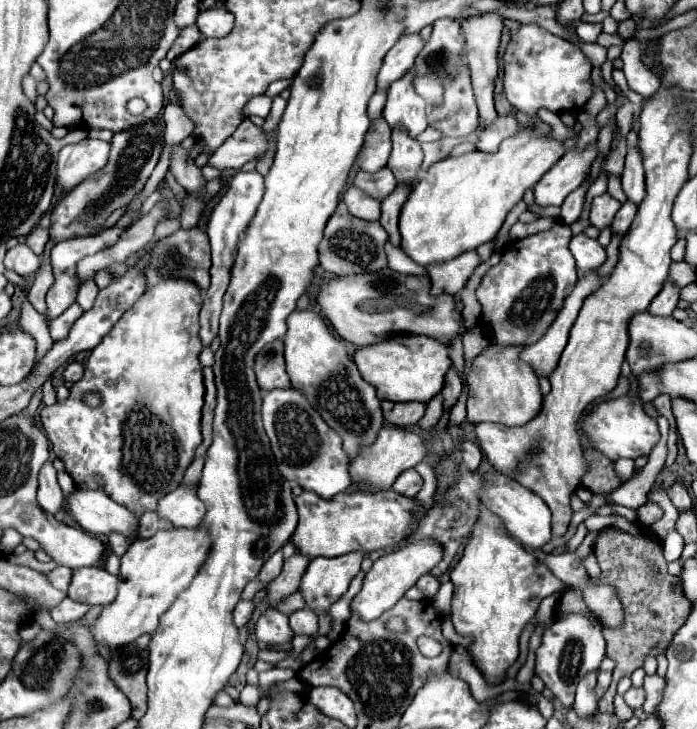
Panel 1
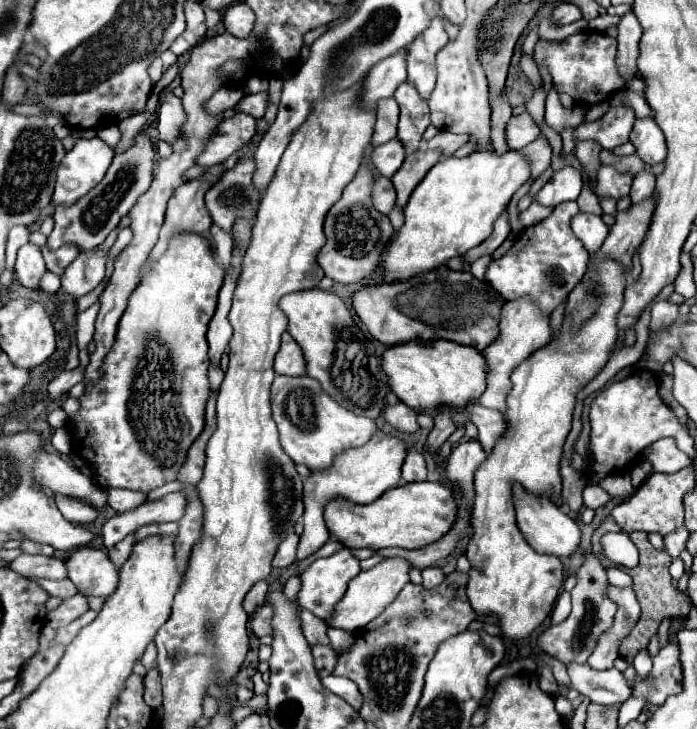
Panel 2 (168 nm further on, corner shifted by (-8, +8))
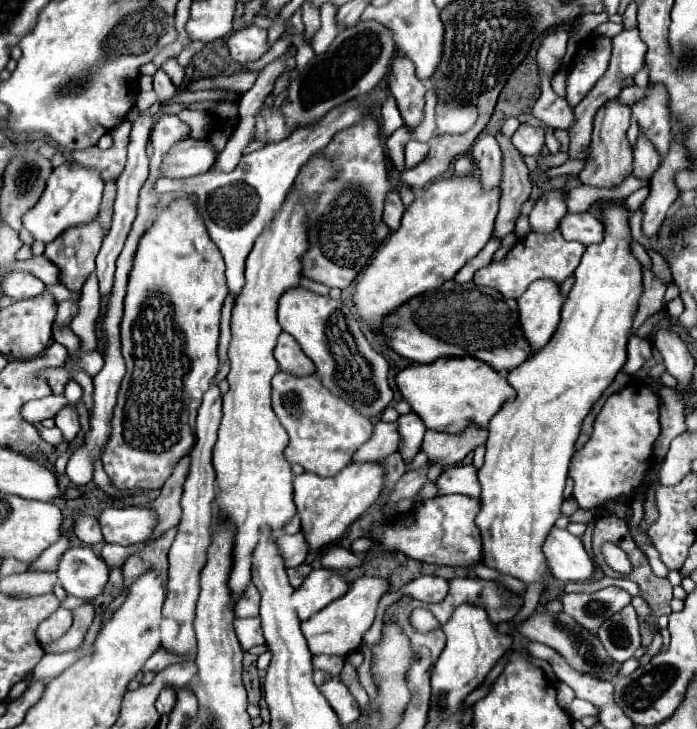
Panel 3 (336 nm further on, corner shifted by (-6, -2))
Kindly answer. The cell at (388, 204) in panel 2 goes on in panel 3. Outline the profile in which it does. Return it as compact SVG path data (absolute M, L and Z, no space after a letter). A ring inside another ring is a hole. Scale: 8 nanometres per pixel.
M390 192L386 198L386 206L384 206L384 222L390 226L390 230L400 228L400 218L402 218L404 210L406 208L404 208L398 192Z

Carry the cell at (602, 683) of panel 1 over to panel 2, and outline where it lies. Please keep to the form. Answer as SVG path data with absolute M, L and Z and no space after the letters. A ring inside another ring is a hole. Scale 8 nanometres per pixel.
M584 664L578 668L568 668L568 676L572 680L572 688L590 698L590 702L594 704L622 704L632 694L622 672L618 672L616 668L592 672L592 668Z

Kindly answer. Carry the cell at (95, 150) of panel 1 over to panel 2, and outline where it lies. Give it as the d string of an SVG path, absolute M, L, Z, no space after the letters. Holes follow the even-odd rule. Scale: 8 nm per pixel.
M100 138L78 140L58 166L52 204L74 204L80 200L104 178L112 158L114 148L110 148Z

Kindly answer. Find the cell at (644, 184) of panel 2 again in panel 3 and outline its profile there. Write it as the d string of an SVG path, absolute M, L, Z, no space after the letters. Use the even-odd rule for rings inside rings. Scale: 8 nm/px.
M640 134L636 144L634 144L634 164L632 164L632 174L638 178L646 178L650 180L650 174L656 170L656 166L660 164L660 154L658 150L652 146L652 142Z

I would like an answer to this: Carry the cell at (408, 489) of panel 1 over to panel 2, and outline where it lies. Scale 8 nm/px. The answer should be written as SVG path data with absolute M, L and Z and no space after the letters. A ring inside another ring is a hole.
M418 450L408 452L406 462L402 466L402 480L404 482L424 482L426 474L428 474L428 468L426 468L424 456Z

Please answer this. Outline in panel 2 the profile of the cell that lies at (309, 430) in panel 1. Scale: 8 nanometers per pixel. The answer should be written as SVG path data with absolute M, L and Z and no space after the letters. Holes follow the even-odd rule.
M276 376L272 384L272 416L280 430L280 444L284 452L296 464L304 464L312 472L328 470L338 454L366 444L378 430L374 420L354 416L350 410L336 404L310 376Z

